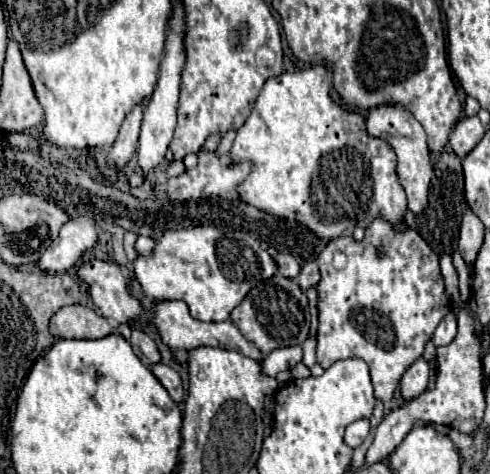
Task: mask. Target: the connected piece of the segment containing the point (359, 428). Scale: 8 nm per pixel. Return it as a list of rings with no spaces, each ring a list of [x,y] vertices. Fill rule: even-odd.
[[[358,419],[358,421],[354,421],[352,425],[346,427],[344,441],[346,441],[350,447],[356,449],[356,447],[368,437],[368,431],[370,431],[370,421],[368,421],[368,419]]]

